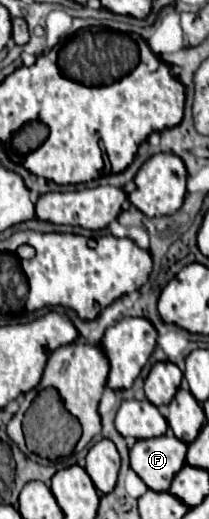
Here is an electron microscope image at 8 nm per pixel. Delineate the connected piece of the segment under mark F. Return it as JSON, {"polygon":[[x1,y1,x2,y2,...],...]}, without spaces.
{"polygon":[[172,433,154,439,138,439,136,445,130,449,130,465,152,491,168,491,174,475,186,465,186,449,186,443,176,439]]}

